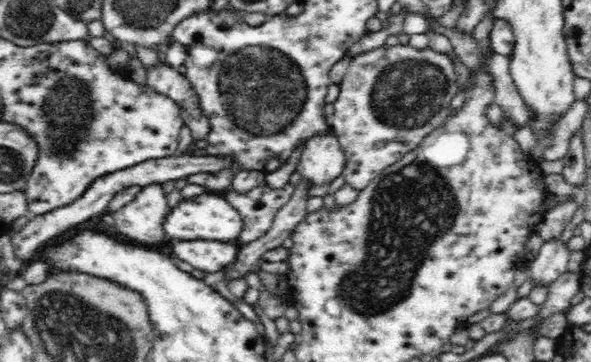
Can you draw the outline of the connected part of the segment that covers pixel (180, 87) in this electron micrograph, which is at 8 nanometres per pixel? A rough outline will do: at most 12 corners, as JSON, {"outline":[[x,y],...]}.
{"outline":[[166,62],[146,66],[147,85],[181,108],[195,141],[210,122],[192,83]]}

